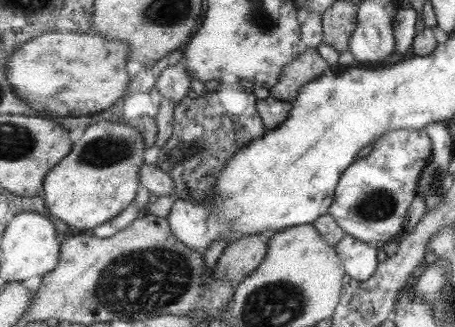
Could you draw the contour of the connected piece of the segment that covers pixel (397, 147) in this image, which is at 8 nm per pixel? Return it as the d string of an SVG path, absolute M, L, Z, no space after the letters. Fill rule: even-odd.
M397 129L377 138L372 145L373 148L365 157L356 158L341 174L333 195L335 200L329 206L327 214L341 228L344 235L351 236L360 242L384 244L401 230L401 224L403 220L406 220L405 212L415 196L417 178L421 176L429 160L432 160L432 140L424 129Z

